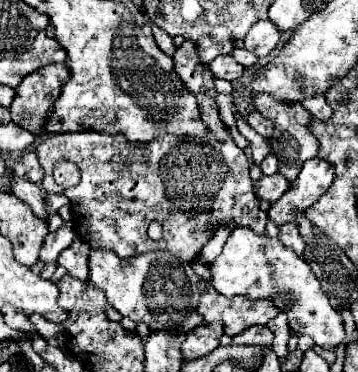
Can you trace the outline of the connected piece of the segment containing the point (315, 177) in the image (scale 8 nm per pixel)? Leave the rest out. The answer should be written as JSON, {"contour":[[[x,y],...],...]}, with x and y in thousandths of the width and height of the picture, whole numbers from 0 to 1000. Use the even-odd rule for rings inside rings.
{"contour":[[[897,425],[858,430],[846,441],[846,457],[835,462],[824,505],[813,505],[791,522],[757,554],[746,581],[774,608],[824,597],[824,575],[885,543],[908,522],[908,511],[925,500],[930,478],[936,478],[936,452],[919,435],[908,435]]]}

